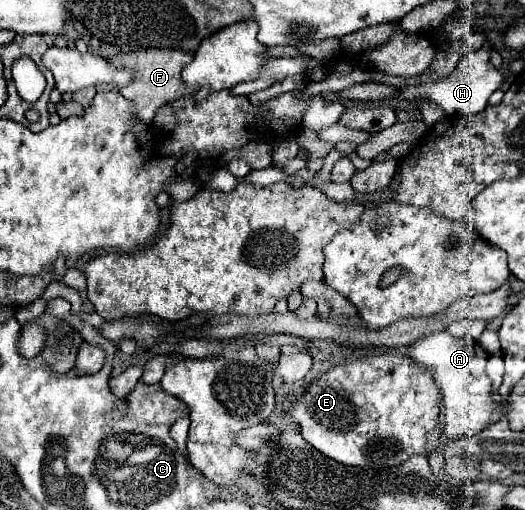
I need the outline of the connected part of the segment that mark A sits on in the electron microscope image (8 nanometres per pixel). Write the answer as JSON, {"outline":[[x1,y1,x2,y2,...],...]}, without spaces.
{"outline":[[446,330,428,334,416,340,410,348,410,356,432,370,440,392,444,390,444,434,456,440,466,434,482,432,490,424,490,416,498,414,500,404,494,402,494,390,486,376,488,352,472,338,454,338]]}

